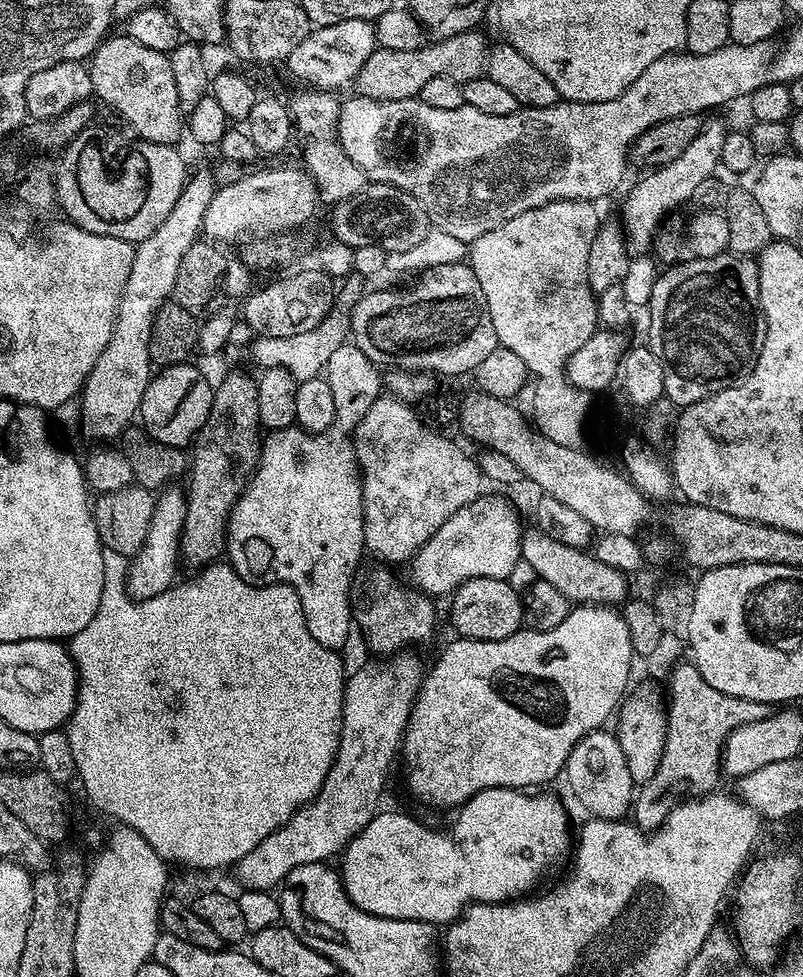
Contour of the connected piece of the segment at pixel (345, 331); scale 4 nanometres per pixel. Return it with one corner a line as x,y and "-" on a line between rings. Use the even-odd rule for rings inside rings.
335,299
334,305
324,320
316,328
287,338
255,337
248,346
248,351
259,369
284,368
299,382
311,379
327,367
332,354
339,346
349,343
352,333
352,305
348,300

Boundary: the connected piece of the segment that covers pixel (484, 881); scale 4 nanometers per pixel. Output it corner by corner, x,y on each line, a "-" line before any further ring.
487,788
482,790
470,797
465,804
460,805
455,813
455,816
457,815
456,821
453,822
452,829
449,832
439,832
436,828
427,828
426,825
419,824
414,817
407,816
404,812
377,811
374,819
344,847
343,853
339,857
338,871
346,894
352,899
354,906
358,906
358,910
366,910
366,914
374,914
382,918
394,918
395,920
421,920
433,926
451,924
471,904
502,904
509,900
519,900
527,897
537,887
535,884
543,878
544,871
547,868
554,867
564,855
564,859
569,855
570,845
574,840
573,829
572,832
568,829
567,810
552,796
536,795
540,794
533,794
531,791
515,788

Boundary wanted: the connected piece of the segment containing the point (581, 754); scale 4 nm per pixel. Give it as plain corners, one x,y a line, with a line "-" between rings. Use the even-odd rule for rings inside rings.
601,730
586,734
574,746
566,765
566,776
572,779
572,792
580,799
582,807
598,820
619,820
632,807
634,781
622,746
611,731

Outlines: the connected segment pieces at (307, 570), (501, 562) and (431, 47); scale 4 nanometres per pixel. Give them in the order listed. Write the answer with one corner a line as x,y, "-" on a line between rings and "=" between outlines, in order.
299,426
278,428
269,431
263,437
260,449
260,463
256,472
248,482
244,493
232,507
228,516
228,539
226,541
226,560
248,584
288,584
298,594
302,602
302,610
306,618
306,626
310,630
310,638
318,642
318,646
326,646
333,650
344,650
348,644
348,635
354,629
354,577
356,567
360,564
360,555
365,555
364,547
364,507
362,506
362,484
360,482
360,465
356,462
356,451
347,435
332,436
325,432
308,432
=
482,494
442,522
436,533
416,551
410,561
411,583
425,596
439,598
454,593
468,579
507,580
520,561
521,531
520,516
506,497
=
473,30
454,34
445,40
428,42
425,48
423,45
414,50
386,50
377,47
376,51
370,54
370,58
366,58
362,70
358,70
354,81
355,91
371,100
414,100
419,97
422,86
426,86
426,82
430,82
430,78
450,78
459,84
479,80
485,75
490,47
489,41
484,41
482,33
483,31

